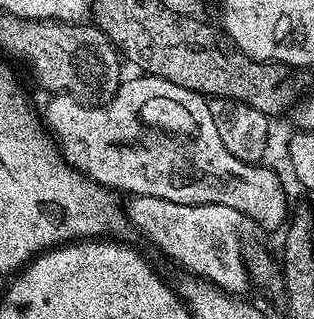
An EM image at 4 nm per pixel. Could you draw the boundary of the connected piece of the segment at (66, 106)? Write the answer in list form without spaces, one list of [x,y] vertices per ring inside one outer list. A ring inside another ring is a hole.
[[[136,74],[133,80],[125,79],[120,85],[120,89],[114,93],[112,99],[107,102],[97,103],[95,106],[89,106],[85,101],[76,99],[75,96],[67,94],[56,94],[51,97],[52,101],[48,104],[48,109],[43,109],[42,119],[50,129],[65,161],[72,167],[84,173],[89,180],[93,180],[96,184],[103,184],[106,188],[117,190],[119,193],[131,194],[132,196],[153,196],[154,198],[166,198],[166,202],[182,202],[183,204],[217,204],[218,206],[230,206],[230,210],[238,210],[241,217],[253,220],[256,224],[261,224],[264,228],[276,228],[285,223],[290,215],[290,203],[288,204],[288,196],[284,193],[284,184],[280,181],[280,176],[272,168],[264,168],[265,166],[257,166],[247,164],[238,158],[234,158],[234,154],[230,154],[230,150],[226,150],[222,138],[225,133],[219,132],[214,127],[214,114],[210,114],[210,103],[205,97],[198,92],[191,92],[182,86],[178,86],[174,82],[170,82],[166,78],[158,78],[147,74]]]

